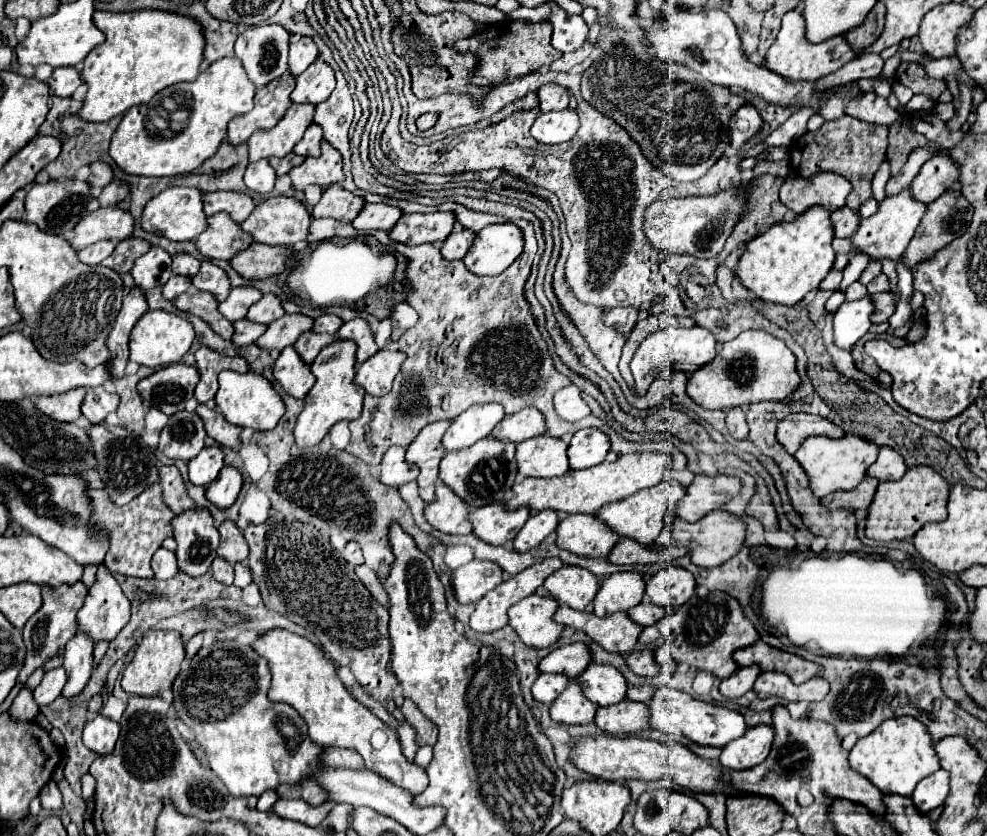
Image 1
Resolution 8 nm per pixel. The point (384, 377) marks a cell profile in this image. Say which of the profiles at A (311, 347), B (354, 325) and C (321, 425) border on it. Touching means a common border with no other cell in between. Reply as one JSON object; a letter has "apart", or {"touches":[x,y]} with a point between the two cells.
{"A":"apart","B":{"touches":[368,358]},"C":{"touches":[356,383]}}

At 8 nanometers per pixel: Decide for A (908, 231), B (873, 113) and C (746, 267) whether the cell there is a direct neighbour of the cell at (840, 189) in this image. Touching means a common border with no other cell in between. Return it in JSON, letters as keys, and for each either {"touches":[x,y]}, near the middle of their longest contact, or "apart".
{"A":"apart","B":"apart","C":{"touches":[815,205]}}

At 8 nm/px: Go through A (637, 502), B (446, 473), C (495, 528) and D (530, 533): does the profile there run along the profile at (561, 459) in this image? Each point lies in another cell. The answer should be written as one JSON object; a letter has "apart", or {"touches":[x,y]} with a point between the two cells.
{"A":"apart","B":{"touches":[516,461]},"C":"apart","D":"apart"}

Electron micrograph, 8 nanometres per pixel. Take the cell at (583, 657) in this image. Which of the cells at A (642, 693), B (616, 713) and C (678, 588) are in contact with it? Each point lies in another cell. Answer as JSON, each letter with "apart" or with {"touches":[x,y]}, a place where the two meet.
{"A":"apart","B":"apart","C":"apart"}

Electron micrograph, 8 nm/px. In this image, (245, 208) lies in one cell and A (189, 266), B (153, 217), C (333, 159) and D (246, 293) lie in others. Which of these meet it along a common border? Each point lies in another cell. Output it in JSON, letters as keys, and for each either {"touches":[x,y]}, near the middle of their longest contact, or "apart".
{"A":"apart","B":{"touches":[202,205]},"C":"apart","D":"apart"}

